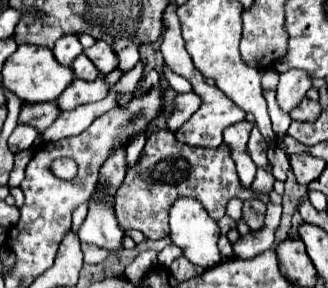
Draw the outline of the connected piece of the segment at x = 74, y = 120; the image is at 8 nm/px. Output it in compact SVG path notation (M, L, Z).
M111 93L107 95L107 99L97 101L97 103L87 103L87 105L79 105L73 111L63 111L55 123L51 123L43 135L47 135L47 139L43 137L45 143L55 143L59 139L65 137L73 137L83 133L83 129L87 129L99 115L103 115L105 111L115 107L115 97L111 97Z

